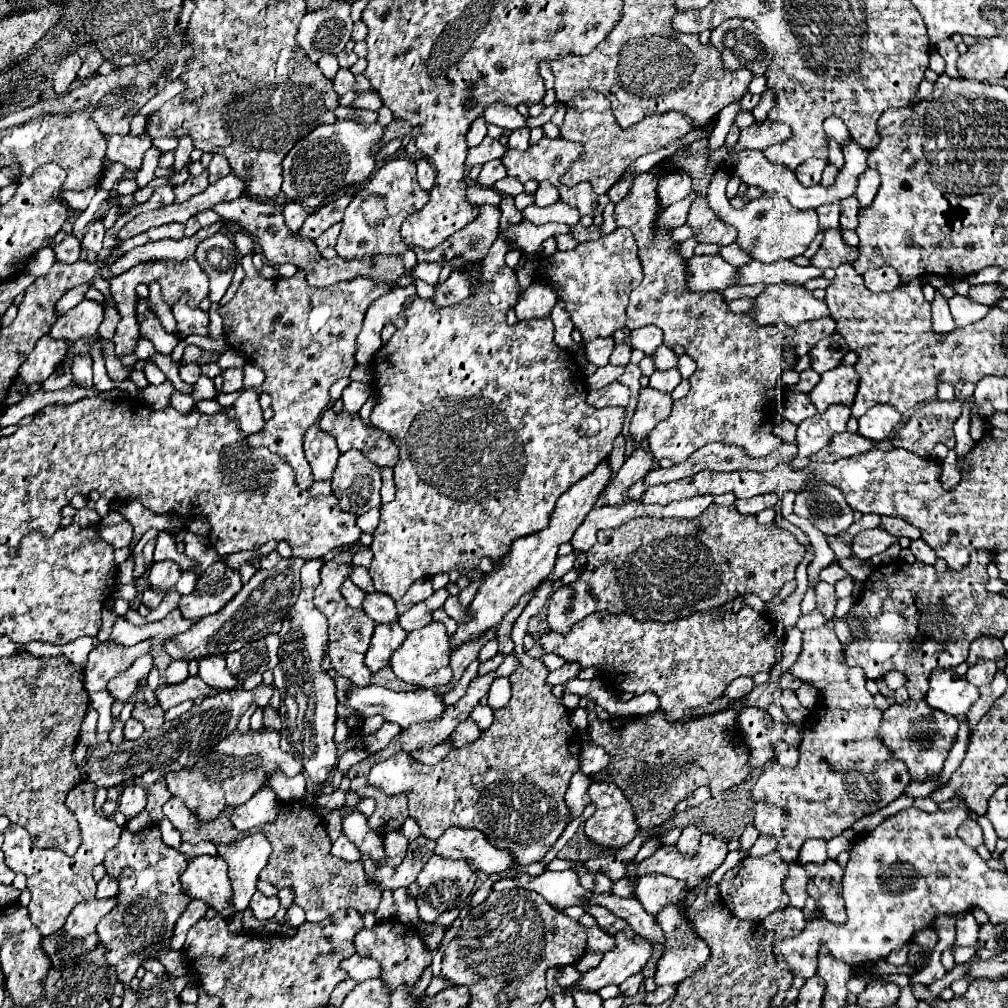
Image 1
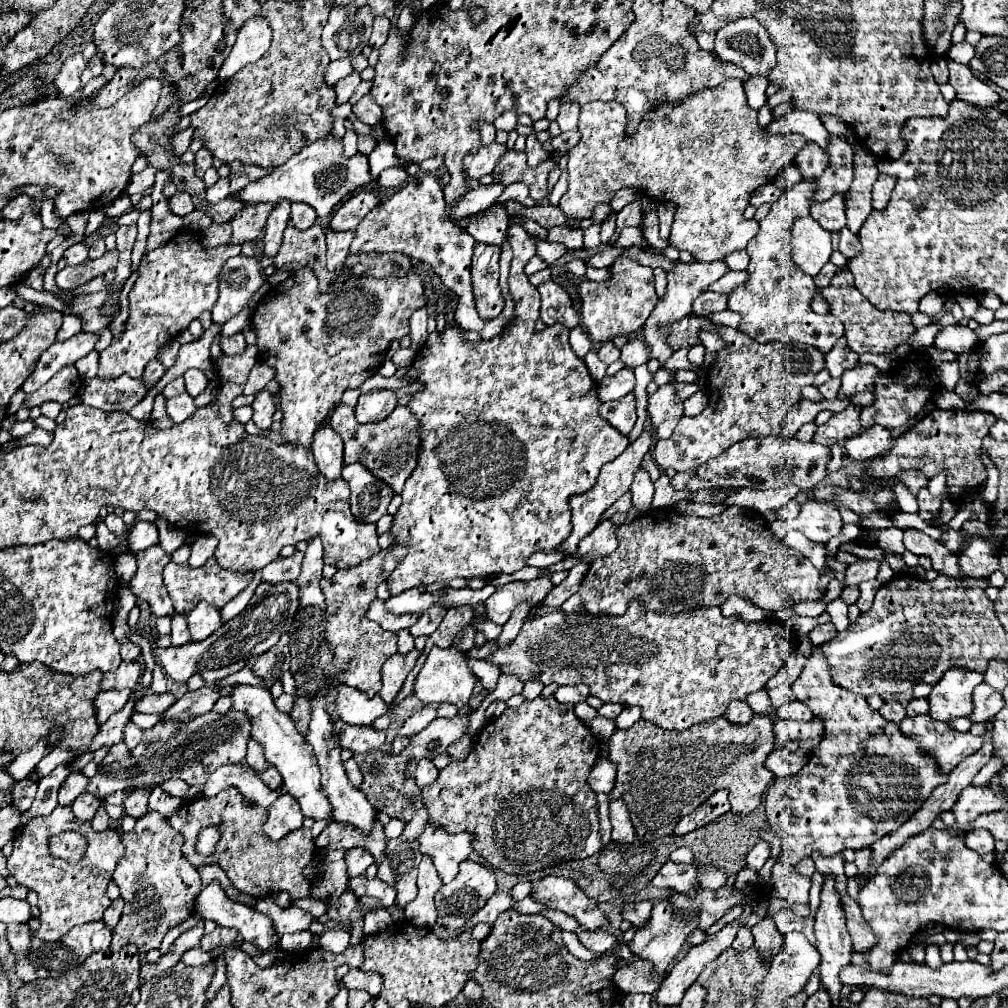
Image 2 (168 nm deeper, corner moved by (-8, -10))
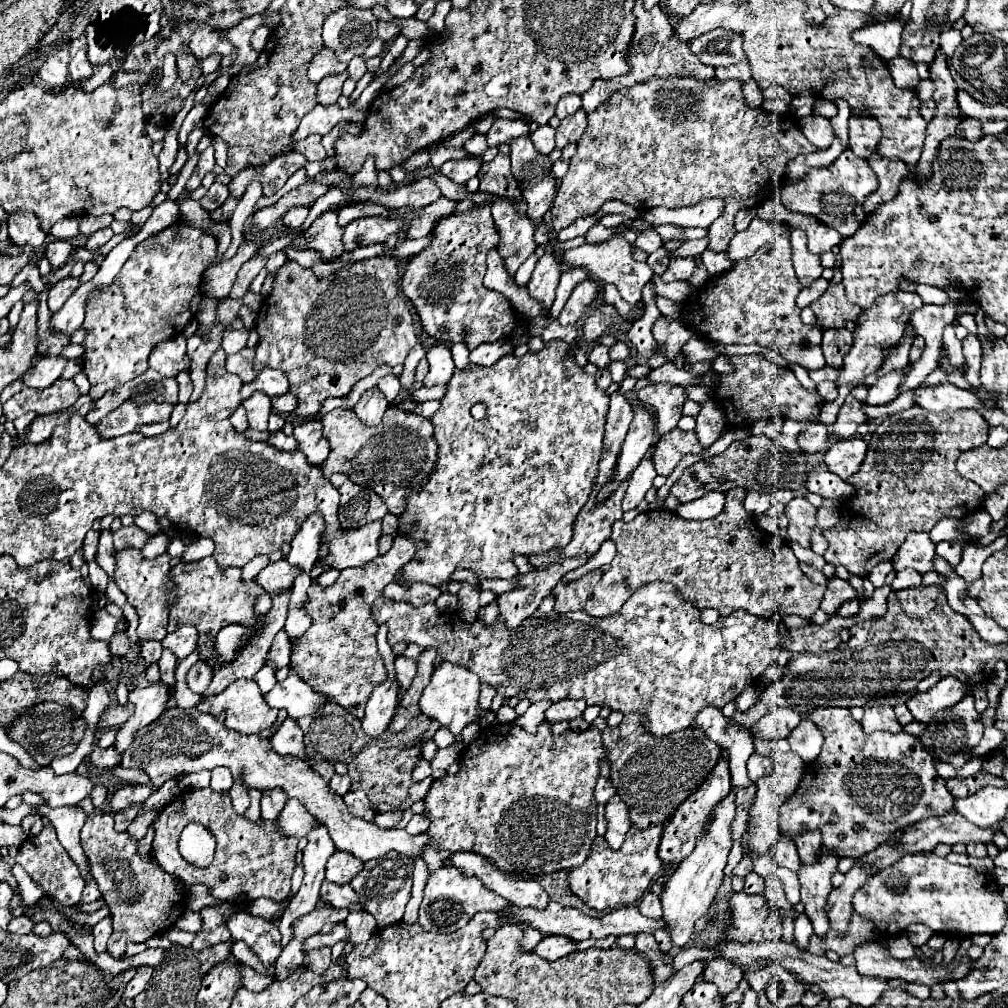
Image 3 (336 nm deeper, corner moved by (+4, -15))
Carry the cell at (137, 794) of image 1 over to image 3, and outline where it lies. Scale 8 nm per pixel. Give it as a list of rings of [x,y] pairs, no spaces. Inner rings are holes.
[[[123,785],[123,787],[119,787],[119,789],[113,793],[113,797],[111,797],[111,807],[113,807],[113,811],[117,813],[117,811],[125,809],[125,807],[131,805],[131,803],[143,803],[151,793],[153,793],[153,791],[151,791],[151,787],[147,787],[147,785]]]

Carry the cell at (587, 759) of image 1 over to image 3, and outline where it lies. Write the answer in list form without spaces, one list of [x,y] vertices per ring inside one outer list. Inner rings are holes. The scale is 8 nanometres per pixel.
[[[599,777],[597,787],[595,787],[595,799],[597,799],[597,803],[607,803],[613,795],[615,795],[613,783],[609,779],[605,779],[605,777]]]

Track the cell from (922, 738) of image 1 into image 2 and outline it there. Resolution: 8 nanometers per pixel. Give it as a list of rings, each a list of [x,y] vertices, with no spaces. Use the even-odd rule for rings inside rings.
[[[929,714],[905,718],[899,728],[903,734],[921,744],[929,756],[933,756],[943,774],[949,774],[949,770],[953,770],[983,744],[981,738],[975,738],[969,732],[953,730],[947,722],[937,722],[929,718]]]

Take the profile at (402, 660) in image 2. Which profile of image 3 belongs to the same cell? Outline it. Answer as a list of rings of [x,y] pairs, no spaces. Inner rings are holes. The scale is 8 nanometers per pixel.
[[[385,681],[377,685],[369,697],[365,717],[363,717],[363,731],[369,737],[379,737],[383,735],[397,709],[397,683],[395,681]]]

